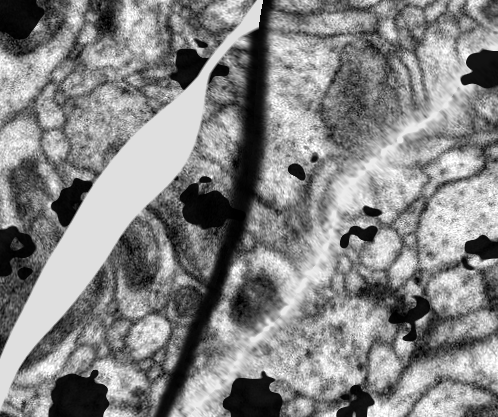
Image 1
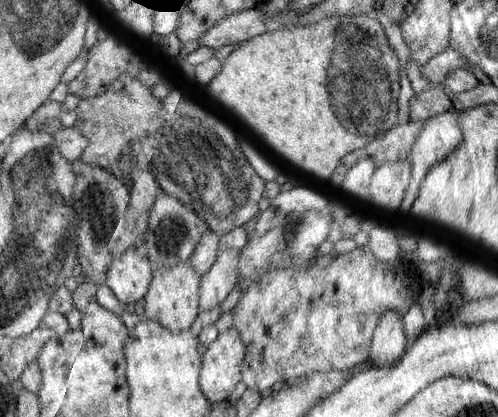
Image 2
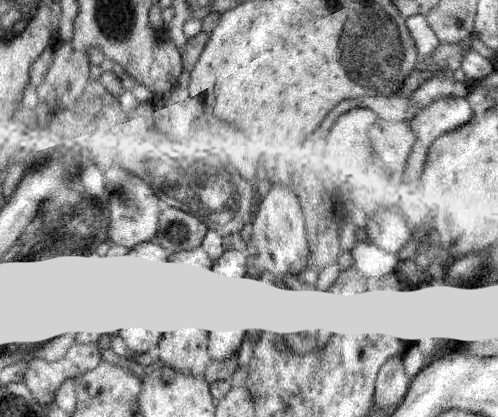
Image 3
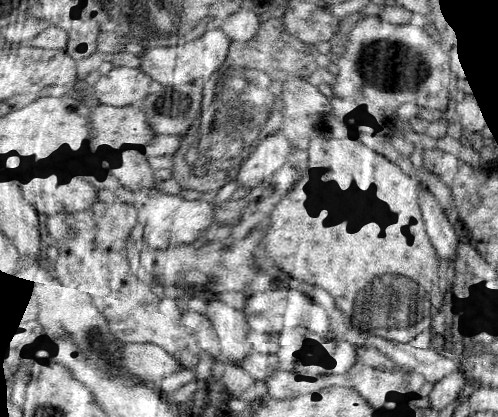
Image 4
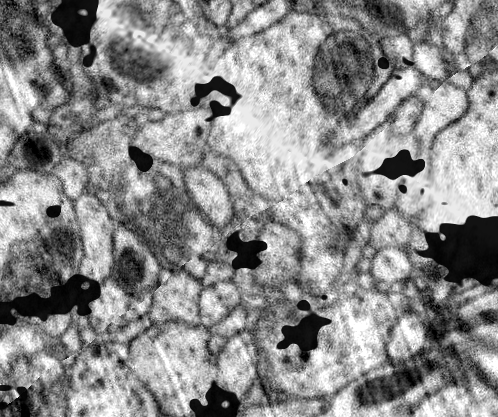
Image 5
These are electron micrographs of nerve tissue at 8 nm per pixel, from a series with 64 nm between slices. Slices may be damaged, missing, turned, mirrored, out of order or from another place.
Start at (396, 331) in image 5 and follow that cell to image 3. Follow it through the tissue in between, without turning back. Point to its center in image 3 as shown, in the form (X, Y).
(390, 387)

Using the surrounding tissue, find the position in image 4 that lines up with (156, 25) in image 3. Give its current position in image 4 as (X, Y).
(397, 112)

